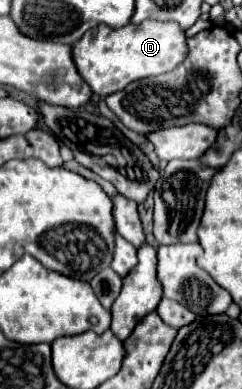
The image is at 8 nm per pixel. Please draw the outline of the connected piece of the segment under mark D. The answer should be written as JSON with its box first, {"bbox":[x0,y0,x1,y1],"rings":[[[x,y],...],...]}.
{"bbox":[72,20,188,96],"rings":[[[158,20],[126,24],[124,28],[98,24],[72,46],[72,60],[76,64],[76,70],[98,96],[110,96],[116,90],[124,90],[134,80],[170,72],[186,58],[186,54],[188,46],[182,28],[176,22]]]}

